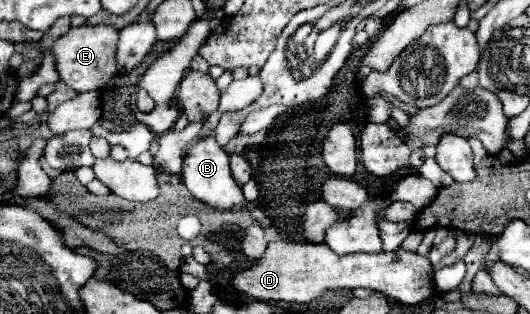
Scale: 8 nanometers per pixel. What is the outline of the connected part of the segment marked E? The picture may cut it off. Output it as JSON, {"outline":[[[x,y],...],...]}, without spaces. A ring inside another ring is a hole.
{"outline":[[[110,25],[70,27],[70,31],[56,39],[56,43],[50,47],[60,81],[78,93],[102,89],[116,75],[116,41],[118,29]]]}

